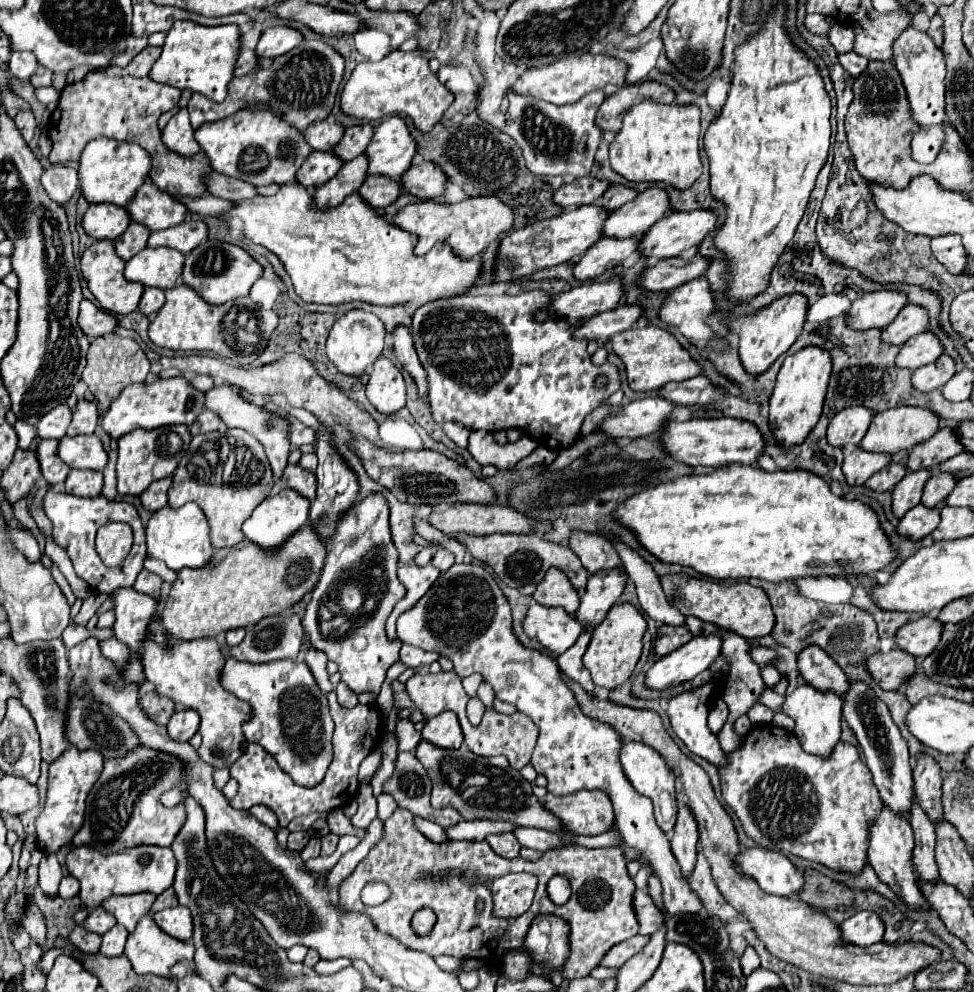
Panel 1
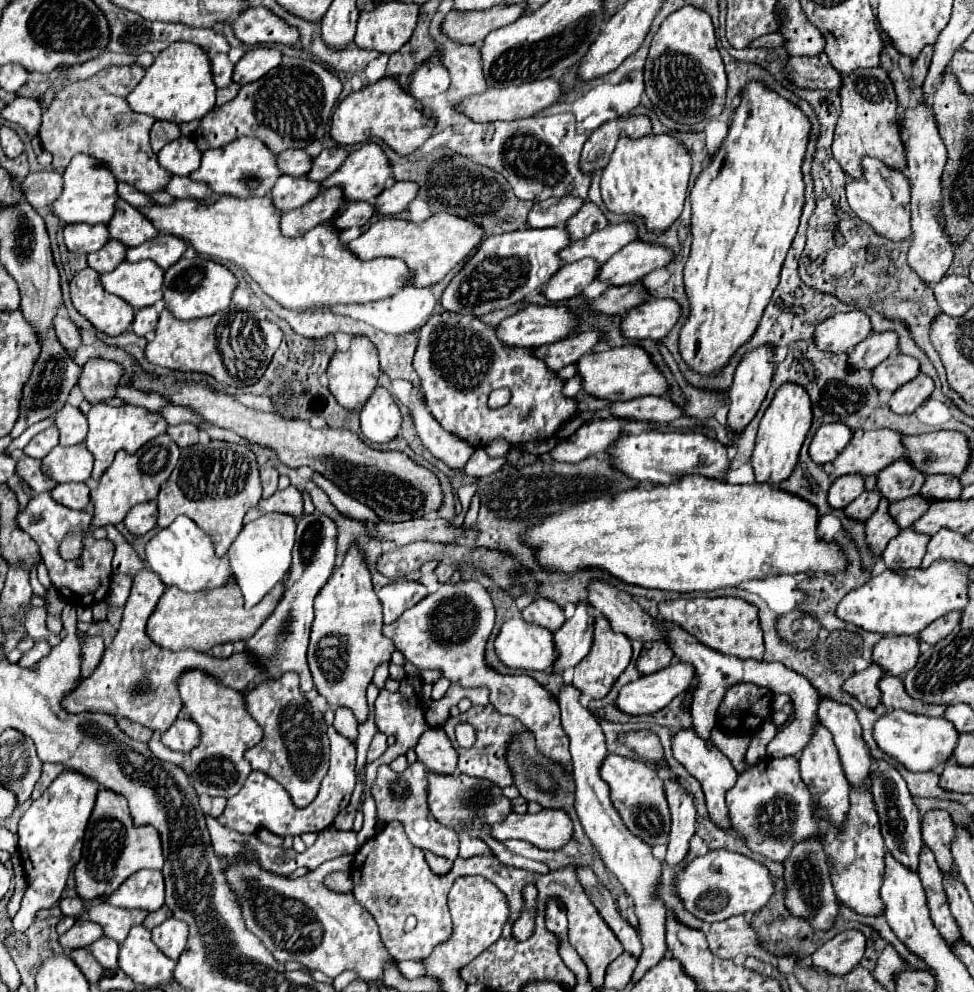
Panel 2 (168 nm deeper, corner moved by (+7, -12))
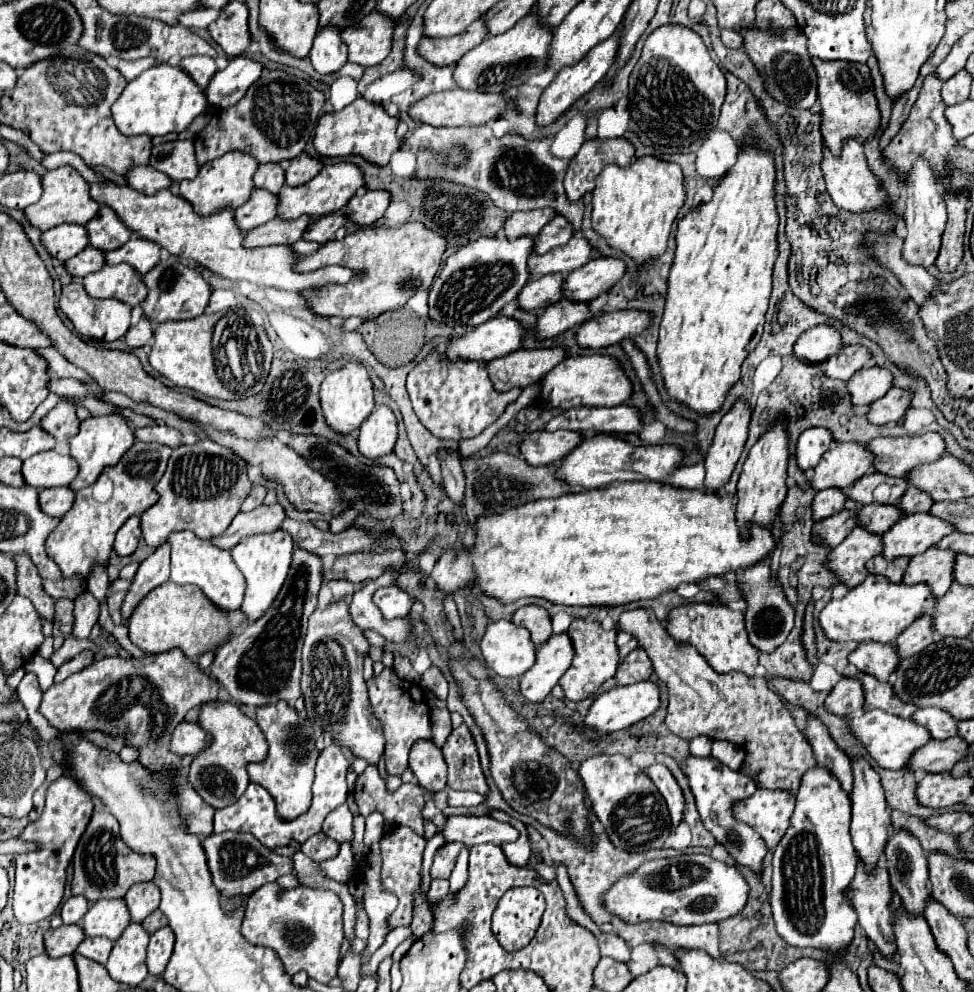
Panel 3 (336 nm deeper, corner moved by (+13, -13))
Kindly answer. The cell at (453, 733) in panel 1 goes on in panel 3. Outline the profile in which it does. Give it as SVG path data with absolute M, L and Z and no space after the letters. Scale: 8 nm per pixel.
M420 740L410 750L410 770L426 790L440 792L446 786L442 750L432 740Z

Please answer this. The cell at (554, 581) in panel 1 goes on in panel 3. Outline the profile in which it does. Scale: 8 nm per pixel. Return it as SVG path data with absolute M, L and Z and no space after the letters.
M522 606L516 610L516 614L512 616L512 622L516 626L526 628L532 634L532 640L536 644L546 642L552 636L552 622L550 622L550 614L548 610L540 608L540 606Z

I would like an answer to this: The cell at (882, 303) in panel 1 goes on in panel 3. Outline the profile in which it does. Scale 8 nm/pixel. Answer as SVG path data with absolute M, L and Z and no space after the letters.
M820 324L806 330L794 344L794 354L806 362L824 362L842 348L842 334L832 324Z

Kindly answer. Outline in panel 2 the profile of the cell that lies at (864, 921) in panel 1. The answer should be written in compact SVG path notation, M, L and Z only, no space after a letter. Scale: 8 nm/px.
M844 931L812 953L812 967L828 975L846 975L864 955L866 939L860 931Z

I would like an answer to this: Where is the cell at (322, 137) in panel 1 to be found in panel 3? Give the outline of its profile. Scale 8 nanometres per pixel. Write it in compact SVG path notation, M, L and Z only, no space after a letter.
M260 164L254 174L254 184L256 188L264 188L278 194L284 186L284 174L286 172L280 164Z

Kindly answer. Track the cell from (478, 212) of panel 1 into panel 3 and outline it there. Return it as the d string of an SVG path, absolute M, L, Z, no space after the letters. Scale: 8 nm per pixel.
M406 222L398 228L364 226L348 234L344 240L324 244L316 254L300 258L296 270L310 272L330 265L348 266L354 272L362 270L362 278L356 278L344 286L324 286L310 308L320 316L376 318L386 310L402 308L418 290L428 290L446 248L446 236L426 228L422 222Z

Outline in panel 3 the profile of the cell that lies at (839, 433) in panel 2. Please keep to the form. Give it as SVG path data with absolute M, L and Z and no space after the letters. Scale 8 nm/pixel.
M808 428L800 434L796 444L796 462L802 470L814 468L820 462L820 456L830 450L834 438L828 428Z

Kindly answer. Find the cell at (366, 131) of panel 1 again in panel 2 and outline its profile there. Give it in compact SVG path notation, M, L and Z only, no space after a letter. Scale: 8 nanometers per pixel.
M342 147L324 149L318 157L312 159L312 167L306 177L310 181L322 181L322 177L330 177L330 173L334 173L334 169L338 169L338 165L342 165L346 157L348 153Z

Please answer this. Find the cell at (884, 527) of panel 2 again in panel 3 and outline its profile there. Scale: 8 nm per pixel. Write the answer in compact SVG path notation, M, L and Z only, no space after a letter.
M856 526L842 544L838 544L830 554L830 570L838 574L838 578L852 586L858 586L866 576L866 562L882 552L882 534L872 534L862 526Z

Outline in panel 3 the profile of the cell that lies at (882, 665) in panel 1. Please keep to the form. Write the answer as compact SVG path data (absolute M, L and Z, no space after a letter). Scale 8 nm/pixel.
M844 676L828 694L826 708L838 716L854 716L864 708L864 690L856 678Z

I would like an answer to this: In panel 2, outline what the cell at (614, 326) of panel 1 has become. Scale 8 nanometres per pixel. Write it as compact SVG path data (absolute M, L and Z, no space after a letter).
M588 331L588 333L578 333L572 337L566 337L562 341L542 345L534 349L532 353L546 363L550 371L558 371L570 363L576 363L582 355L592 353L592 347L600 341L598 331Z

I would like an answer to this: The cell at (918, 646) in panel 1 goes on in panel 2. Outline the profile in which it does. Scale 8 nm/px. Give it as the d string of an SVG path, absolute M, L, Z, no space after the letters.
M886 635L872 651L872 661L890 675L908 673L920 655L920 641L916 635Z

